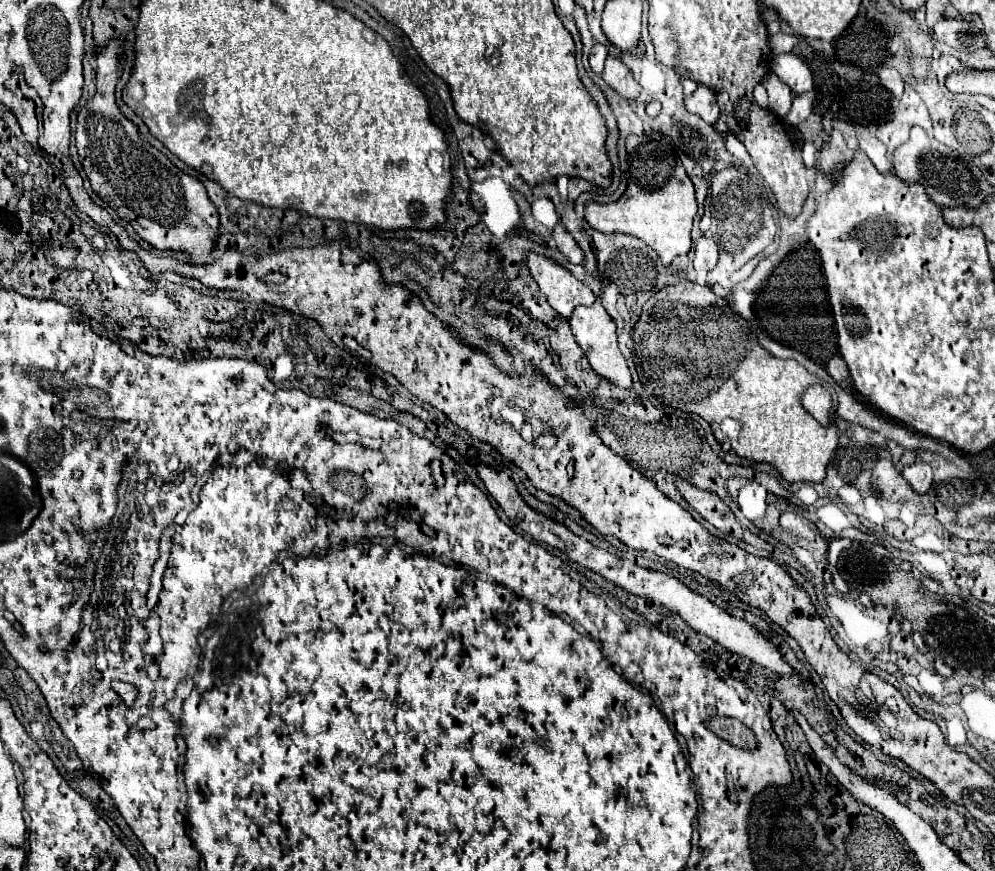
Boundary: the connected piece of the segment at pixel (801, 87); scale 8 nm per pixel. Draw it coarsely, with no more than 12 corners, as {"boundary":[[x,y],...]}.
{"boundary":[[796,54],[772,58],[772,70],[796,94],[814,88]]}

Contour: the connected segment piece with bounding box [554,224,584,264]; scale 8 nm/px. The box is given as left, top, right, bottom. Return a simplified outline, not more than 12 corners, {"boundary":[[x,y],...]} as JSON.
{"boundary":[[562,224],[554,226],[554,240],[572,264],[584,262],[584,252]]}

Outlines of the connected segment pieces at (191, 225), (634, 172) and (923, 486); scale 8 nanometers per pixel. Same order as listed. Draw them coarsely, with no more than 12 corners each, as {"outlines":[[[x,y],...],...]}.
{"outlines":[[[124,40],[96,58],[76,148],[92,190],[154,248],[206,256],[202,182],[116,104]],[[654,134],[626,138],[624,196],[586,204],[668,266],[692,248],[698,212],[680,158]],[[918,460],[902,476],[918,494],[932,486],[932,466]]]}

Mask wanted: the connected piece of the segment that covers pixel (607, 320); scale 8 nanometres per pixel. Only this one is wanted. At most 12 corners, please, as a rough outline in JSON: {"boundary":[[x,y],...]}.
{"boundary":[[596,300],[570,328],[596,374],[630,388],[616,324]]}

